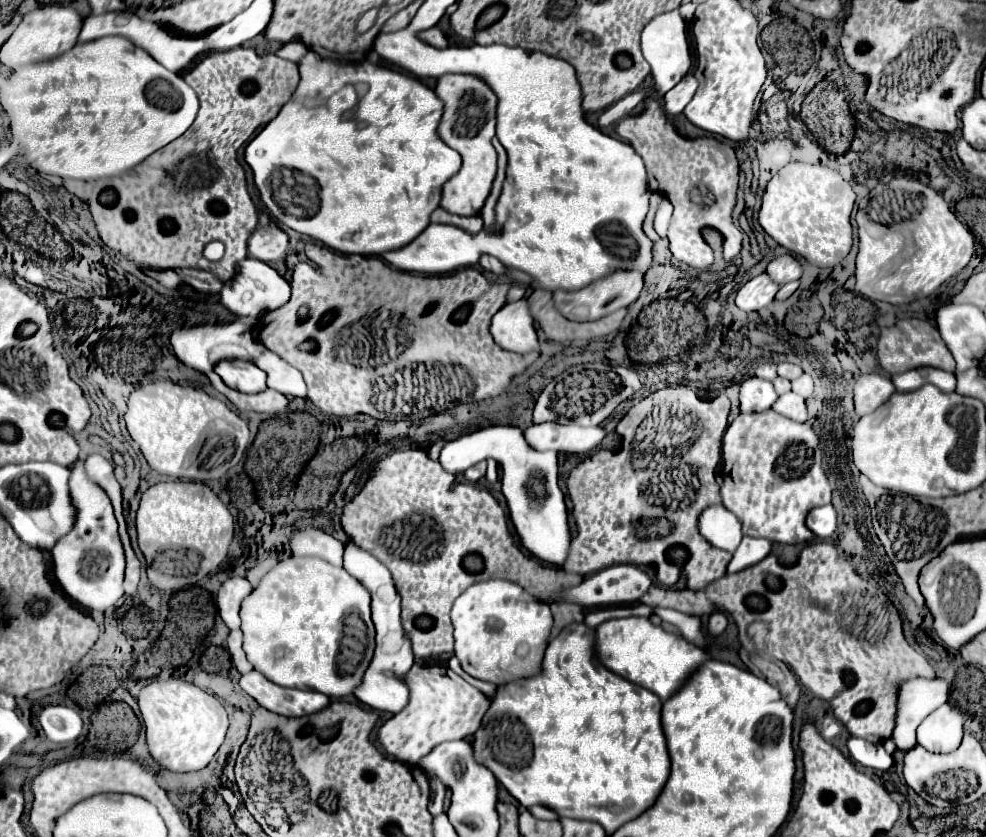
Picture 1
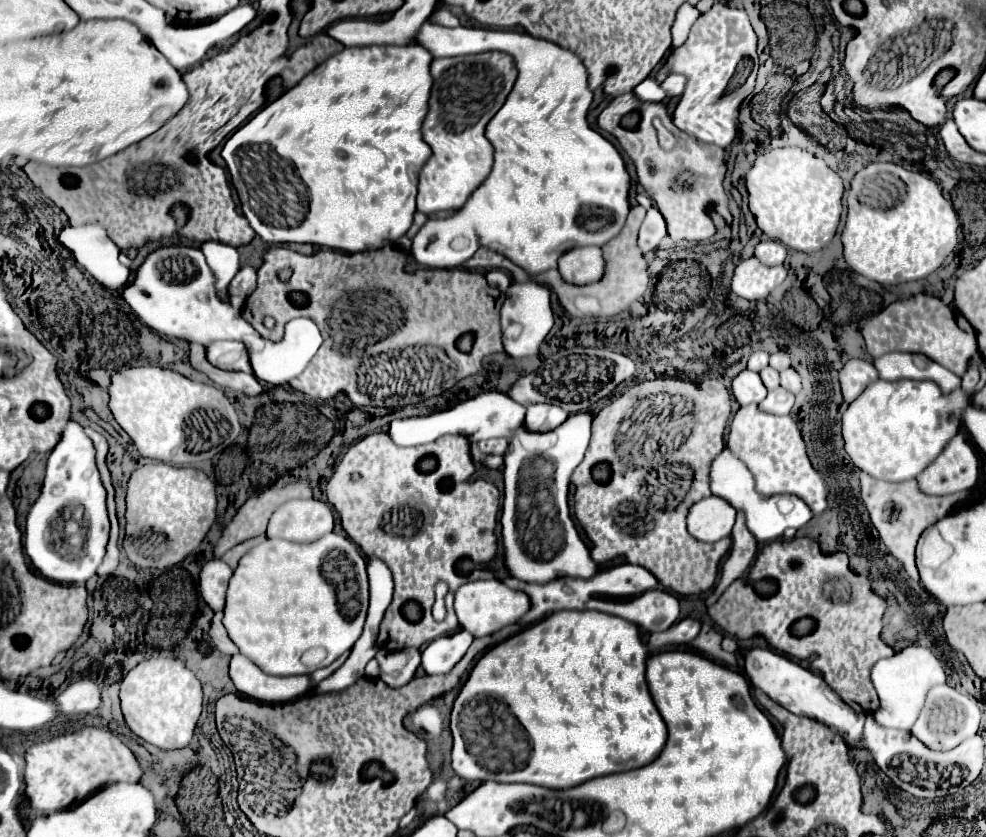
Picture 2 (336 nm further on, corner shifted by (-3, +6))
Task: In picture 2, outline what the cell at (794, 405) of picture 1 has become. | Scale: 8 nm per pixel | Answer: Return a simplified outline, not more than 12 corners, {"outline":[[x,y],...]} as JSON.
{"outline":[[780,387],[768,391],[760,409],[774,415],[788,415],[794,393]]}

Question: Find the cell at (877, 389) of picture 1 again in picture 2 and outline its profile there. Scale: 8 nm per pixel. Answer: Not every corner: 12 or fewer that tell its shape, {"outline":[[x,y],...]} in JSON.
{"outline":[[850,359],[840,371],[846,403],[852,403],[878,371],[870,361]]}

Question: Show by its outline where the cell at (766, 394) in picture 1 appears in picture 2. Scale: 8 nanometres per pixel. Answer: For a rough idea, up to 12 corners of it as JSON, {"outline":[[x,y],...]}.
{"outline":[[744,369],[732,381],[740,405],[760,403],[768,391],[758,373]]}

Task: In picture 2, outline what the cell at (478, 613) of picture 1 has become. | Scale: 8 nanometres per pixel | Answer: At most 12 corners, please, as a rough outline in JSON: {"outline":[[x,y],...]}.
{"outline":[[500,579],[472,581],[454,595],[460,627],[476,639],[530,611]]}

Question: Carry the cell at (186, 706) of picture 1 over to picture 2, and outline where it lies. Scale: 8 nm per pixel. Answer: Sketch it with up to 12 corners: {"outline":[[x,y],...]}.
{"outline":[[152,657],[120,683],[134,735],[184,749],[202,683],[178,659]]}

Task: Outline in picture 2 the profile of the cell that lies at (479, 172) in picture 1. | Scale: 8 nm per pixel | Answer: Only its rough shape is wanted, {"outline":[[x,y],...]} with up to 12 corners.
{"outline":[[502,51],[434,59],[418,211],[486,181],[484,131],[516,81]]}

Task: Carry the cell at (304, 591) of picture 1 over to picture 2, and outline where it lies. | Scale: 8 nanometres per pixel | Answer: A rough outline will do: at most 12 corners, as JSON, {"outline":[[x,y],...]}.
{"outline":[[340,535],[266,539],[240,559],[224,625],[268,675],[304,675],[362,635],[368,587],[322,575]]}

